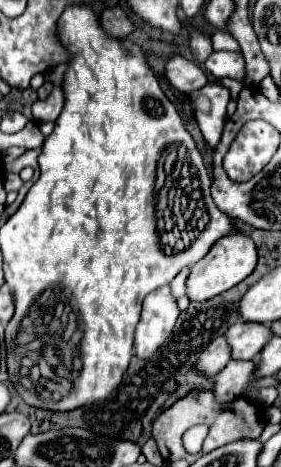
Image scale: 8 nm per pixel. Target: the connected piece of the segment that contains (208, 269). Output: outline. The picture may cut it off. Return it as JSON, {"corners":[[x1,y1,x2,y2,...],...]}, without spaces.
{"corners":[[241,232,223,236,221,240,217,240,217,244,211,248,211,252,207,252,207,256,191,268,191,274,187,280,187,296,195,302,209,300,225,290,233,288,241,280,245,280,255,270,255,266,257,266,257,248,249,236,245,236]]}

